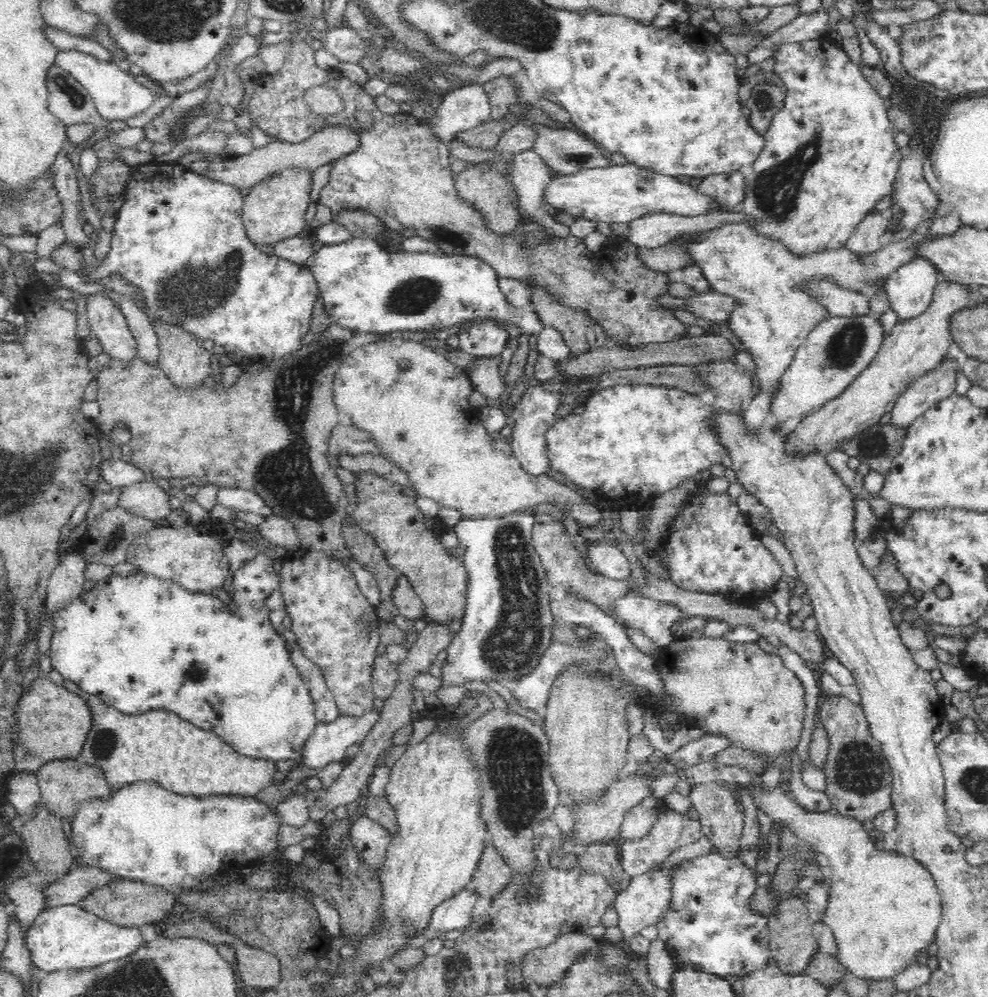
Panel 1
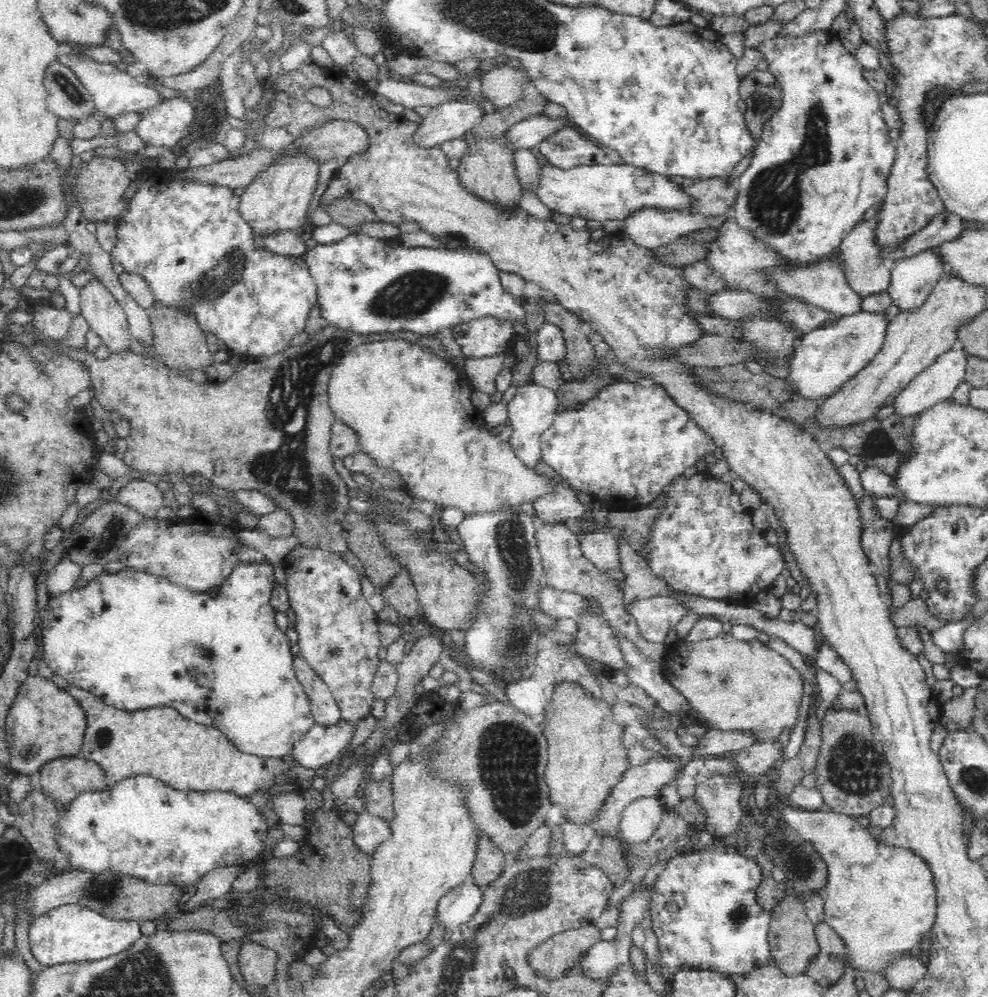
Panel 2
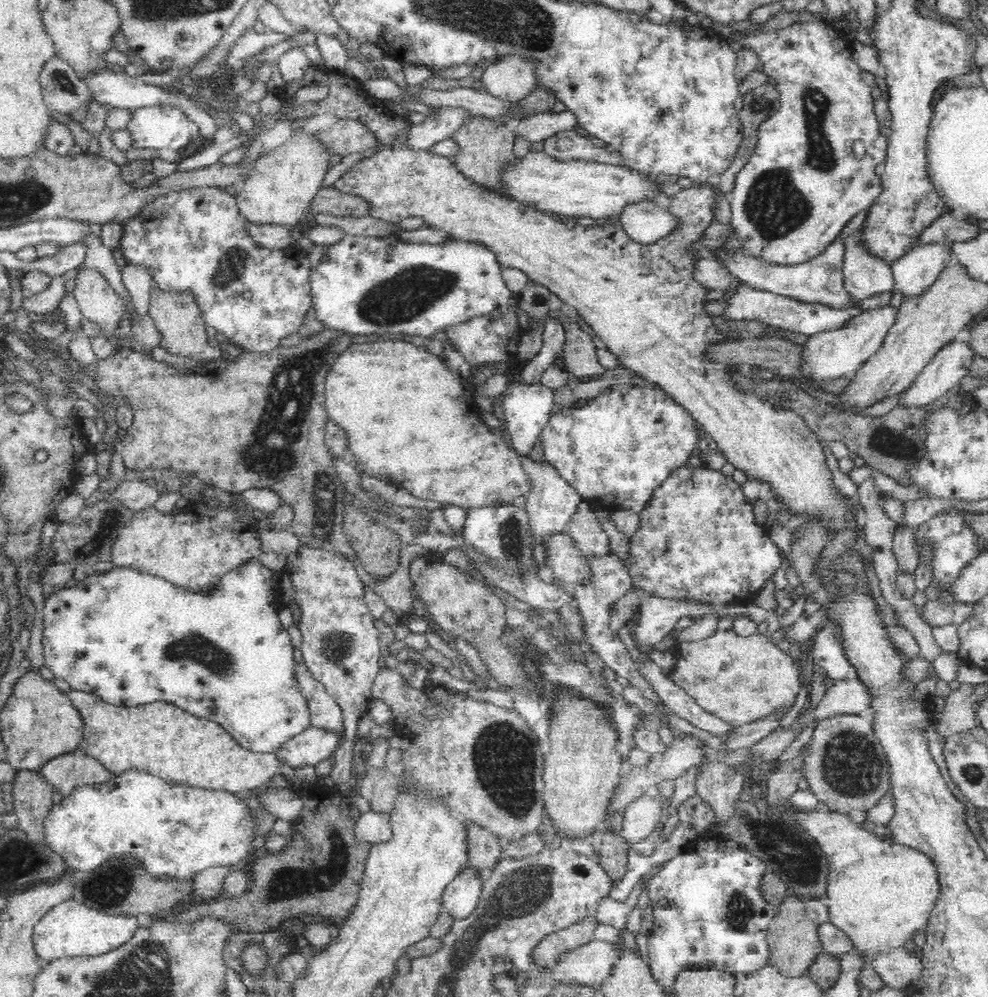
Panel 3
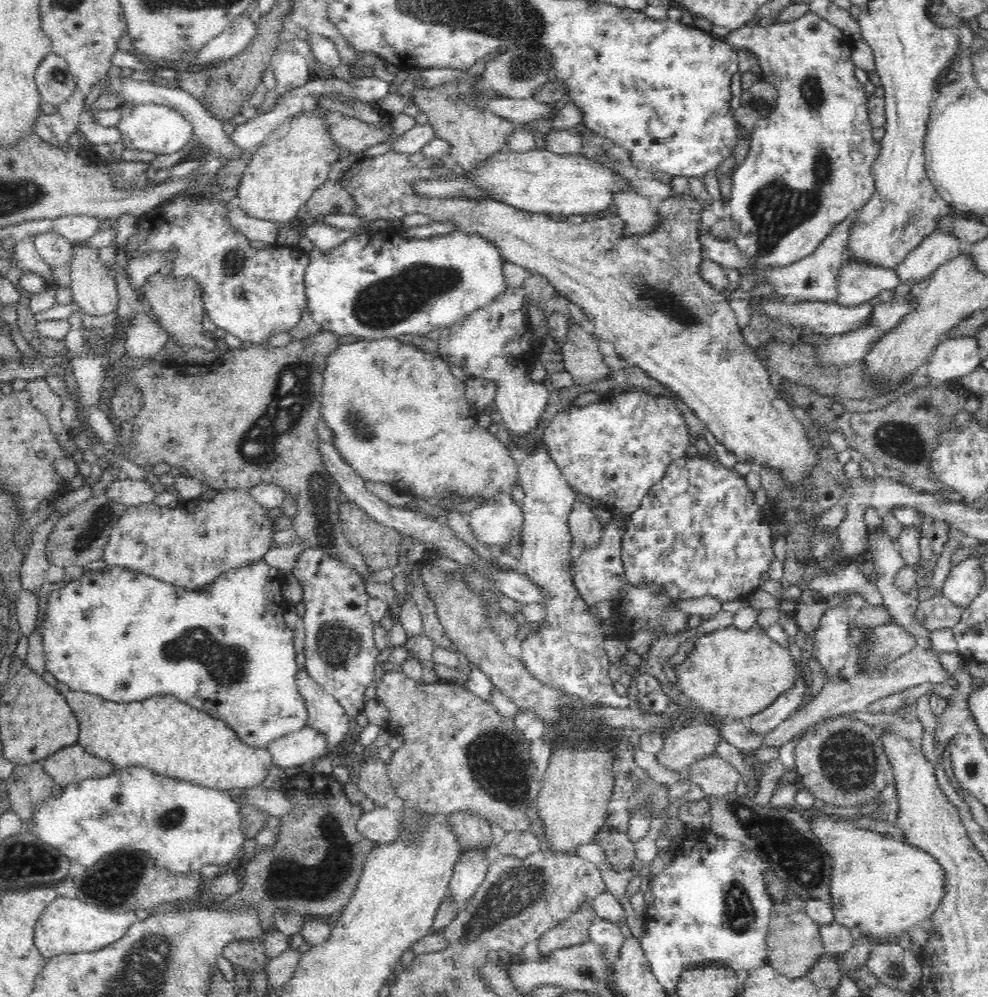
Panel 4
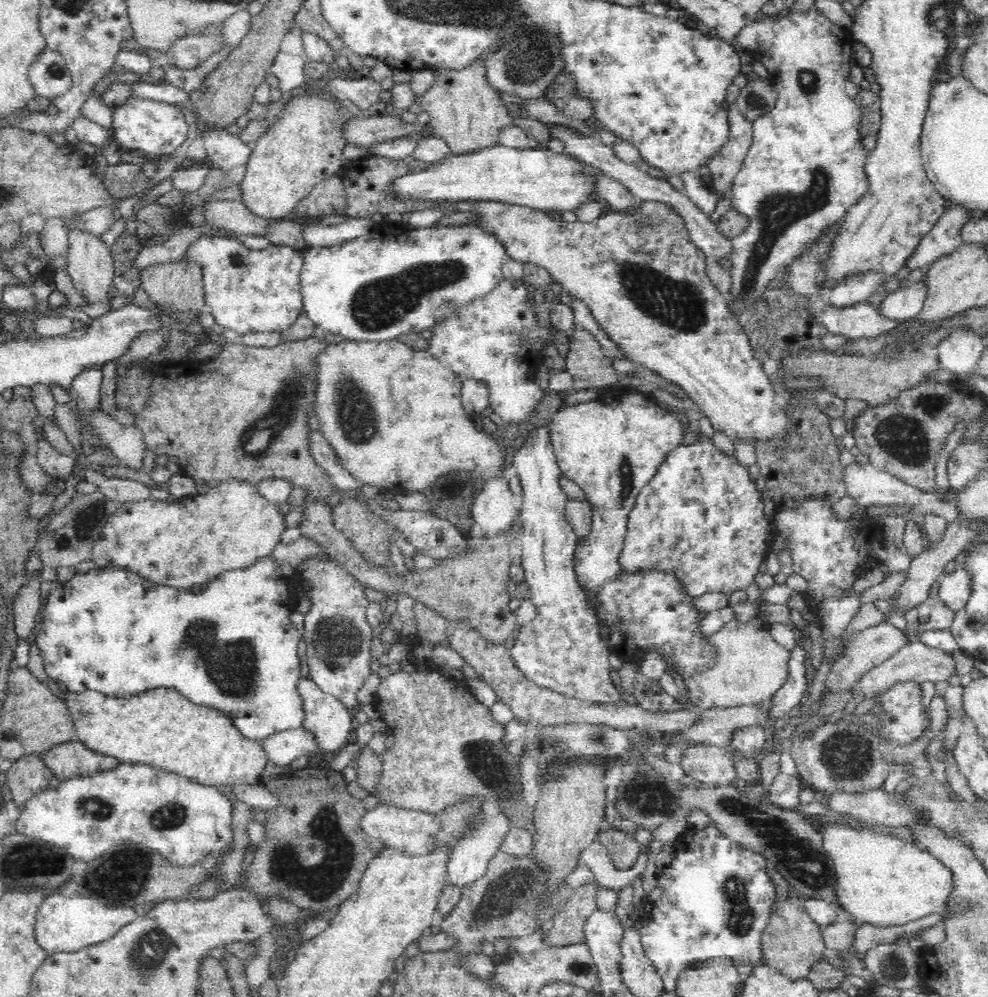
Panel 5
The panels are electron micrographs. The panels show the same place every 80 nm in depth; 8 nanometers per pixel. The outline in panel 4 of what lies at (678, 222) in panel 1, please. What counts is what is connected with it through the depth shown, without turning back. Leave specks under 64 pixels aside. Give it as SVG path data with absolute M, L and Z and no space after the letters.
M620 188L612 194L613 213L626 221L626 233L647 233L657 225L658 212L652 212L650 200L631 188Z

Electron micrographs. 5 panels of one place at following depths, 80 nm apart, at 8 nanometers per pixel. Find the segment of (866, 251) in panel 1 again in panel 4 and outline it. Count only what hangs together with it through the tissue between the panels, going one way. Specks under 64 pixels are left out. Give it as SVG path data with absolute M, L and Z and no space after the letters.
M842 264L838 272L835 301L840 306L856 306L872 300L884 290L894 289L902 281L896 270L880 269L880 266Z

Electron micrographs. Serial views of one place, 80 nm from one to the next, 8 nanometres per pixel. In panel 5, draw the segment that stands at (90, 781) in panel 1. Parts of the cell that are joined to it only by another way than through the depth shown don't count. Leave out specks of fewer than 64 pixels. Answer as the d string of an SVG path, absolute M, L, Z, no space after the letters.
M76 738L58 744L42 754L44 763L60 781L76 775L105 771L121 763L118 758L91 750Z

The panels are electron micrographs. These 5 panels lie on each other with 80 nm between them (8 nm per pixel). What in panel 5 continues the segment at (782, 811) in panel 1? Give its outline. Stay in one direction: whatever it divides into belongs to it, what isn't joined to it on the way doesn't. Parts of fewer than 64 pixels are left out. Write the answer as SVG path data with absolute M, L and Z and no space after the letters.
M824 824L820 830L836 869L840 905L856 923L899 925L942 911L955 889L954 873L935 855L890 834Z

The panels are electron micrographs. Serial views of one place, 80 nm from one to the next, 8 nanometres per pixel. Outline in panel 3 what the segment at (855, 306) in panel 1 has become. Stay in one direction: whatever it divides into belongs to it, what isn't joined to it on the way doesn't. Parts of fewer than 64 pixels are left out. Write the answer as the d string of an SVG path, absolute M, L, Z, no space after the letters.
M868 210L858 212L854 218L851 218L844 225L838 236L820 254L806 260L806 262L802 262L802 264L771 264L761 258L750 256L740 249L730 249L730 247L724 247L724 245L718 247L713 255L726 267L728 273L733 278L737 278L744 286L792 297L800 302L820 303L834 308L852 307L853 304L851 304L847 292L843 289L844 276L842 268L846 252L844 238L850 236L852 232L861 230L866 215L868 215Z

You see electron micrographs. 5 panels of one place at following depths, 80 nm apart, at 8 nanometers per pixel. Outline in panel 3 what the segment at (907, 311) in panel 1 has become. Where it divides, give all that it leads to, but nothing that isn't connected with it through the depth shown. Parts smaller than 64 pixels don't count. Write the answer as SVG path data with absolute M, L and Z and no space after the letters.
M936 241L915 246L891 265L896 286L893 294L917 295L940 276L954 251L950 241Z

